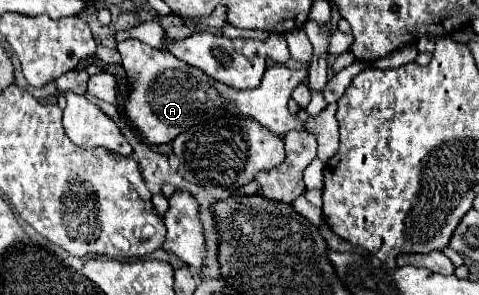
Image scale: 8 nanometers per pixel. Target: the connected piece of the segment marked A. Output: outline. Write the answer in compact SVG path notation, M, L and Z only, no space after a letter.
M135 39L116 43L121 53L121 65L127 73L127 93L123 99L123 117L129 125L137 127L145 139L153 145L171 143L179 133L189 129L191 125L199 125L211 119L211 115L241 115L247 119L255 119L261 127L271 131L277 137L285 137L289 131L305 131L305 123L289 113L287 103L291 91L307 77L305 69L267 69L261 85L255 89L233 89L225 83L213 81L203 71L177 61L165 53L139 53L139 43Z

